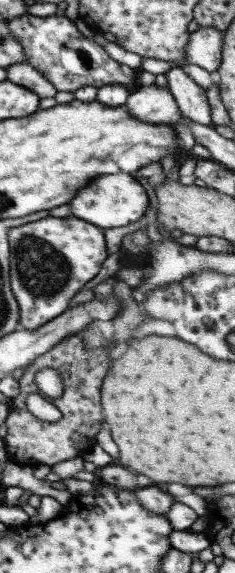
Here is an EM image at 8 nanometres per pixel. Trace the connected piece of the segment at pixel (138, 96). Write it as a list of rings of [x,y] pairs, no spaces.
[[[155,83],[135,85],[130,89],[124,104],[135,119],[148,124],[170,125],[180,119],[179,108],[171,92]]]

